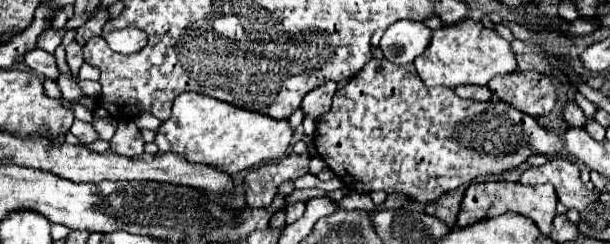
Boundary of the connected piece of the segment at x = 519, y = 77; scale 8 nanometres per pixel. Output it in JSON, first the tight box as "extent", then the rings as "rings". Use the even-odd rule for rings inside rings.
{"extent":[489,70,555,118],"rings":[[[517,70],[505,76],[495,76],[489,82],[489,88],[495,100],[507,102],[533,118],[549,114],[555,106],[553,82],[543,72]]]}

